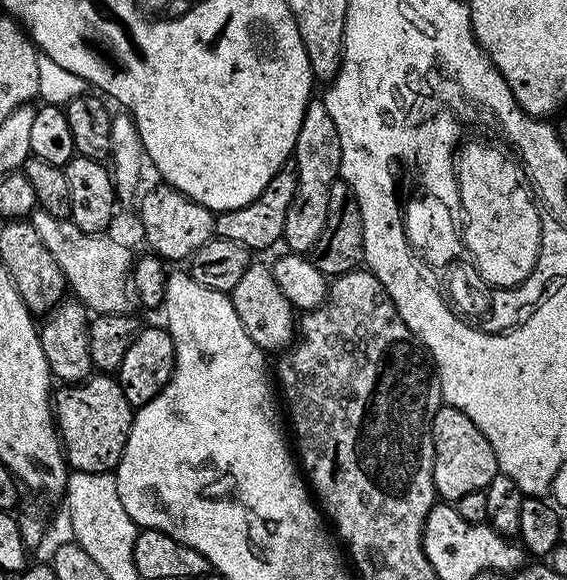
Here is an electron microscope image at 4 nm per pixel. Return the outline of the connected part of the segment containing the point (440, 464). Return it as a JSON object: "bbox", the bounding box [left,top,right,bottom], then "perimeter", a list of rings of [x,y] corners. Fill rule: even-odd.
{"bbox":[433,404,499,503],"perimeter":[[[442,404],[433,420],[433,482],[442,502],[456,503],[471,491],[485,489],[499,472],[495,451],[487,443],[487,435],[455,407]]]}

